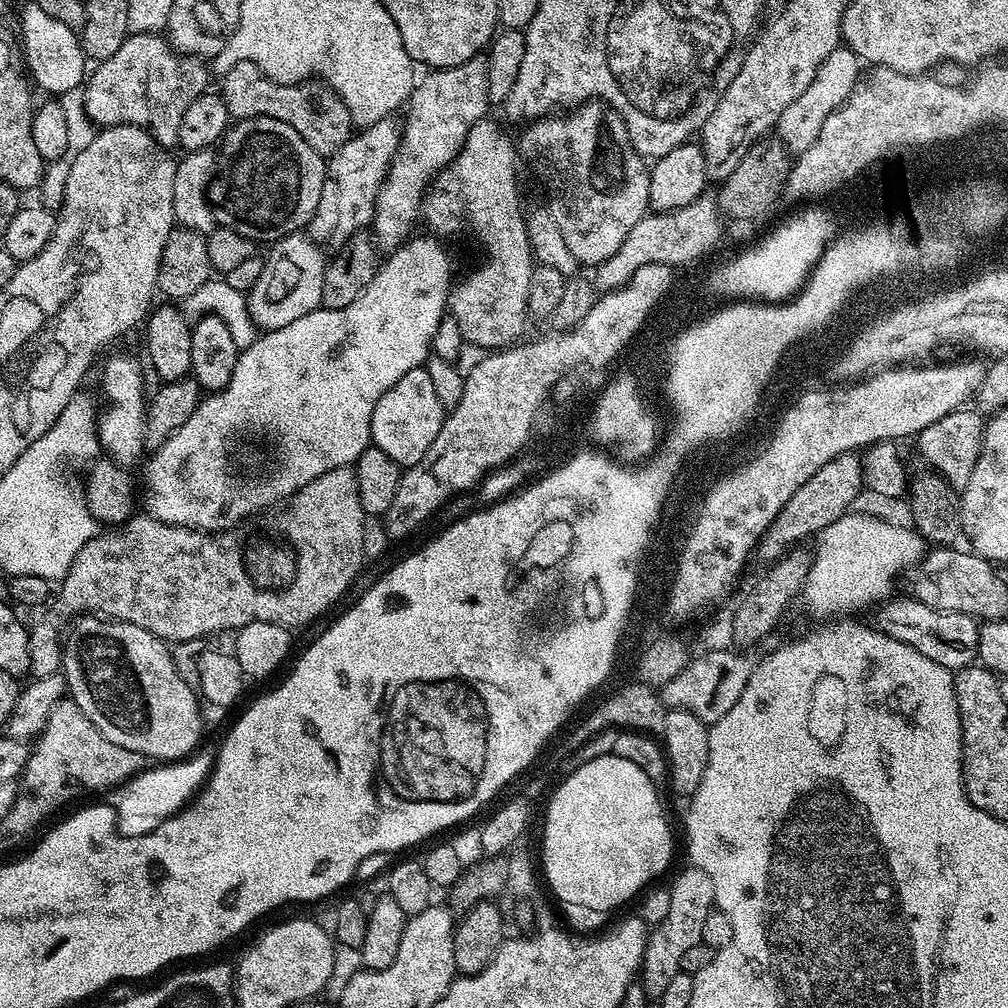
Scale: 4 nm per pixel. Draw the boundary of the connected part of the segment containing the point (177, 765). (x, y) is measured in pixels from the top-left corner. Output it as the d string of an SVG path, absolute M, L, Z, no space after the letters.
M201 745L191 756L183 760L166 762L145 769L138 776L133 776L127 783L111 791L108 802L116 811L117 829L122 832L134 832L142 827L153 828L162 819L175 815L185 807L199 792L211 776L215 767L215 747Z

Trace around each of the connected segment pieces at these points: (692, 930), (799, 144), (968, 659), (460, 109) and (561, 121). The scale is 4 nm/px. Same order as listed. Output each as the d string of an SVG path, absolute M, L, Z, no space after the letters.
M688 866L685 872L676 876L676 881L668 888L670 894L670 914L662 918L649 931L648 945L644 948L644 963L642 965L642 983L644 992L650 998L659 998L662 990L674 978L674 974L681 972L680 963L690 950L690 946L698 946L702 940L702 926L705 925L706 916L714 908L716 895L714 882L701 868Z
M846 46L835 48L820 63L819 70L814 74L814 82L810 82L810 86L806 86L806 90L802 90L802 94L798 94L794 102L786 106L786 110L782 110L782 118L778 125L778 139L784 143L789 153L799 154L814 146L814 138L818 138L822 124L826 122L826 118L830 118L835 108L843 106L861 75L860 57L853 54Z
M915 598L896 599L885 599L875 609L875 627L884 635L910 645L914 650L918 650L918 654L926 654L926 658L930 658L930 662L938 662L938 666L959 670L969 667L976 660L980 629L977 617L968 616L964 612L934 610Z
M483 55L466 61L462 66L437 68L427 75L413 87L408 98L408 117L402 120L400 145L388 168L388 177L376 196L376 214L370 228L381 249L395 250L413 235L412 227L416 219L421 219L428 185L460 153L466 134L470 134L473 126L489 115L488 62Z
M587 100L563 114L549 114L533 120L518 136L518 156L528 163L528 168L540 179L548 195L546 209L556 222L574 258L580 266L595 266L606 262L622 242L626 234L649 211L650 168L645 157L633 148L624 119L602 100Z

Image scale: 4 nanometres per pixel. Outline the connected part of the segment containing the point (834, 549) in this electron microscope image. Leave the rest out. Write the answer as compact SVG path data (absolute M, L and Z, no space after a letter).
M845 514L838 522L826 526L818 534L820 540L814 547L810 574L802 589L802 597L808 608L816 616L836 616L843 608L864 608L867 604L876 606L885 598L891 597L892 579L899 572L907 573L926 555L926 541L912 526L903 528L900 524L891 524L888 520L879 520L876 516L852 516Z

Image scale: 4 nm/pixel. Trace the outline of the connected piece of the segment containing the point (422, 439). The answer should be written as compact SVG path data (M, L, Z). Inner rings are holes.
M427 367L415 368L402 374L402 378L378 398L378 406L374 406L372 415L372 444L398 465L403 466L407 460L418 463L426 450L430 450L434 438L438 438L445 415L445 406L438 402L438 394L434 394Z

